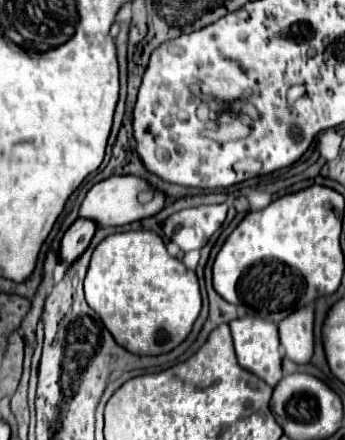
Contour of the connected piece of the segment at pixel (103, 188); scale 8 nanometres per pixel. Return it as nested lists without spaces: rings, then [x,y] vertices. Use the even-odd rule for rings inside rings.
[[[112,175],[108,179],[96,183],[88,191],[88,195],[80,207],[80,217],[92,219],[98,225],[114,225],[116,227],[116,225],[128,225],[132,221],[152,217],[164,207],[164,203],[166,203],[166,195],[162,191],[150,187],[150,183],[146,179],[136,177],[136,175]]]

